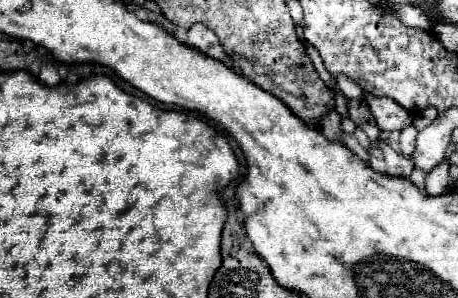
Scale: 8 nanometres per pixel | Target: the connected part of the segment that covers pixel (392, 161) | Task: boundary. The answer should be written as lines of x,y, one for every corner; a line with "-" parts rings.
381,142
381,150
383,150
383,156
385,156
385,164
387,164
387,174
389,176
403,176
403,178
407,178
413,172
415,164
413,164
411,156
397,154
395,150
391,150
383,142

